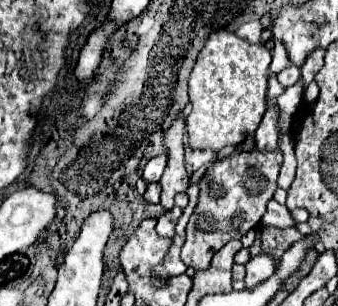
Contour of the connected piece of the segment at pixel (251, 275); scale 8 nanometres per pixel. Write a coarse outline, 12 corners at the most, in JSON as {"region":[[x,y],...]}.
{"region":[[265,253],[249,259],[245,289],[253,289],[275,273]]}

